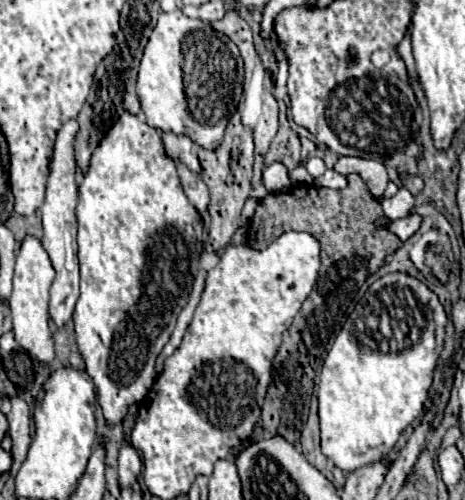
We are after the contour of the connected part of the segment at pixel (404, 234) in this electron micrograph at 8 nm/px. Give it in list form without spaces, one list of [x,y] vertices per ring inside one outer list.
[[[411,212],[411,214],[405,216],[405,218],[393,220],[391,226],[389,226],[389,230],[391,230],[393,234],[397,234],[401,242],[407,242],[407,240],[419,230],[421,222],[423,222],[423,218],[421,218],[417,212]]]

